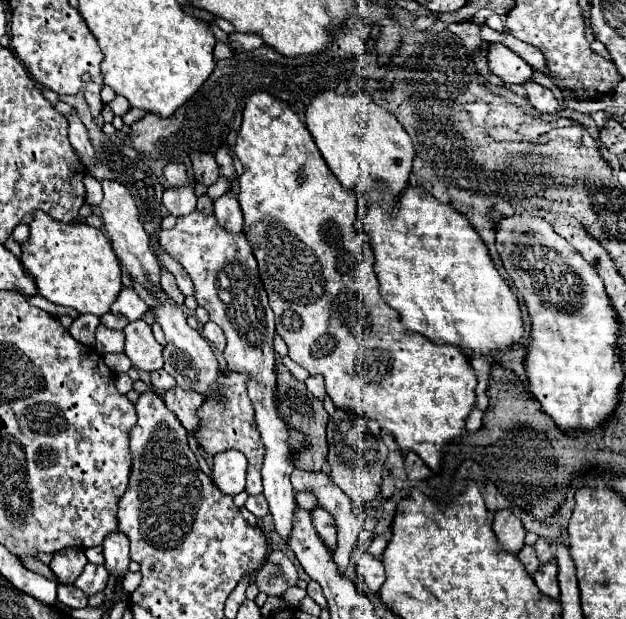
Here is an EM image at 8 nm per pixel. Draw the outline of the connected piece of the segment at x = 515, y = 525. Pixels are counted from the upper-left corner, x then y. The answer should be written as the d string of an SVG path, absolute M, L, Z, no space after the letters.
M497 510L493 514L493 530L505 550L517 554L523 548L525 528L511 510Z

